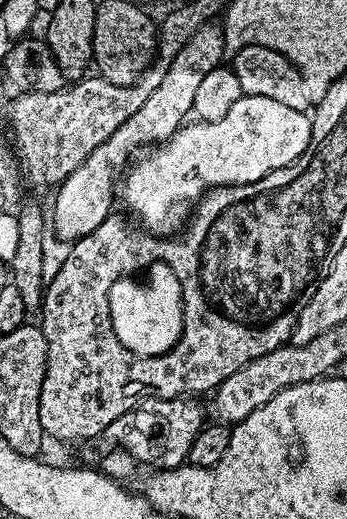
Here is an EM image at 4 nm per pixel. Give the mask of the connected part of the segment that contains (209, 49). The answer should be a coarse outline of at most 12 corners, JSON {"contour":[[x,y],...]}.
{"contour":[[202,26],[147,102],[57,187],[52,230],[104,224],[141,142],[174,135],[196,88],[223,65],[222,28]]}

